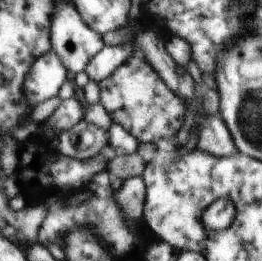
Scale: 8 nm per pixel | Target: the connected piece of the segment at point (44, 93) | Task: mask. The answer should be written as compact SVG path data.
M54 50L39 56L24 80L26 104L35 108L44 100L58 96L62 84L67 81L67 72L67 68L60 62Z

